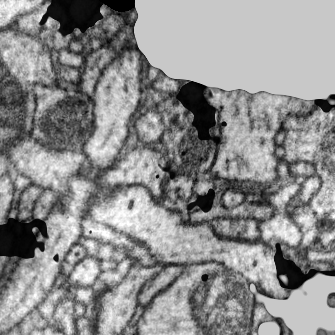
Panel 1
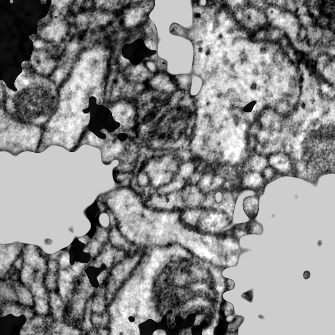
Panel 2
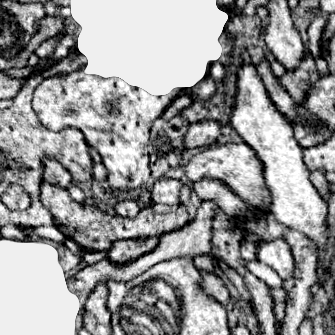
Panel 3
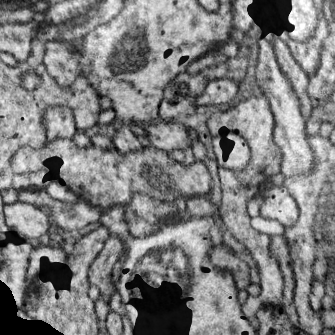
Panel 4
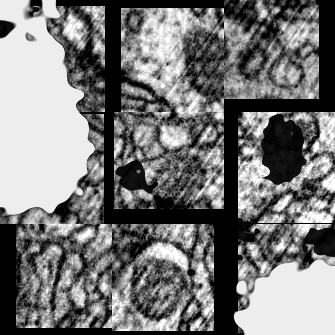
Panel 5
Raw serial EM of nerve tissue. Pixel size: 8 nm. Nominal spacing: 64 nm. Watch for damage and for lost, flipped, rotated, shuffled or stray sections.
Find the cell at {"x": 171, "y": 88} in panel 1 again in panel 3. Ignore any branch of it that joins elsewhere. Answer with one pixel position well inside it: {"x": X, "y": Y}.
{"x": 205, "y": 90}

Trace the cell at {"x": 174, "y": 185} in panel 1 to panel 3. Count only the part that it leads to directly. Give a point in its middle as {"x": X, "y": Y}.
{"x": 167, "y": 192}

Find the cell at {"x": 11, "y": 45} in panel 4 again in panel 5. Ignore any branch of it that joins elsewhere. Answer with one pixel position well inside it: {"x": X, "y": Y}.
{"x": 291, "y": 33}

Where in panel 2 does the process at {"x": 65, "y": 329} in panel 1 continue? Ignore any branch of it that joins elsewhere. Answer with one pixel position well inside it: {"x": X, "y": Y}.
{"x": 35, "y": 265}

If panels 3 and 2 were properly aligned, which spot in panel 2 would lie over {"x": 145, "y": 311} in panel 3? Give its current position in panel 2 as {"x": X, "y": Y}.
{"x": 190, "y": 298}

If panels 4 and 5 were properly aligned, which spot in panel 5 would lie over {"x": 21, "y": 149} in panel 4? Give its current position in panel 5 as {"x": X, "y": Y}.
{"x": 329, "y": 153}

